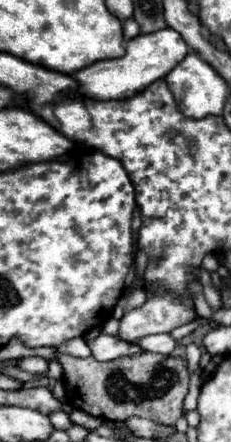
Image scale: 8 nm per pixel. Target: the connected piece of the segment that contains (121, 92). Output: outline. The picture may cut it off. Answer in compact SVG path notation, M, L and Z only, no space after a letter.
M159 29L155 33L141 33L127 41L127 53L121 59L107 59L97 61L91 67L85 67L81 71L71 73L71 77L77 81L79 89L77 93L89 99L97 101L109 101L109 99L127 99L135 93L149 87L153 81L165 77L183 57L187 55L187 45L173 29Z

